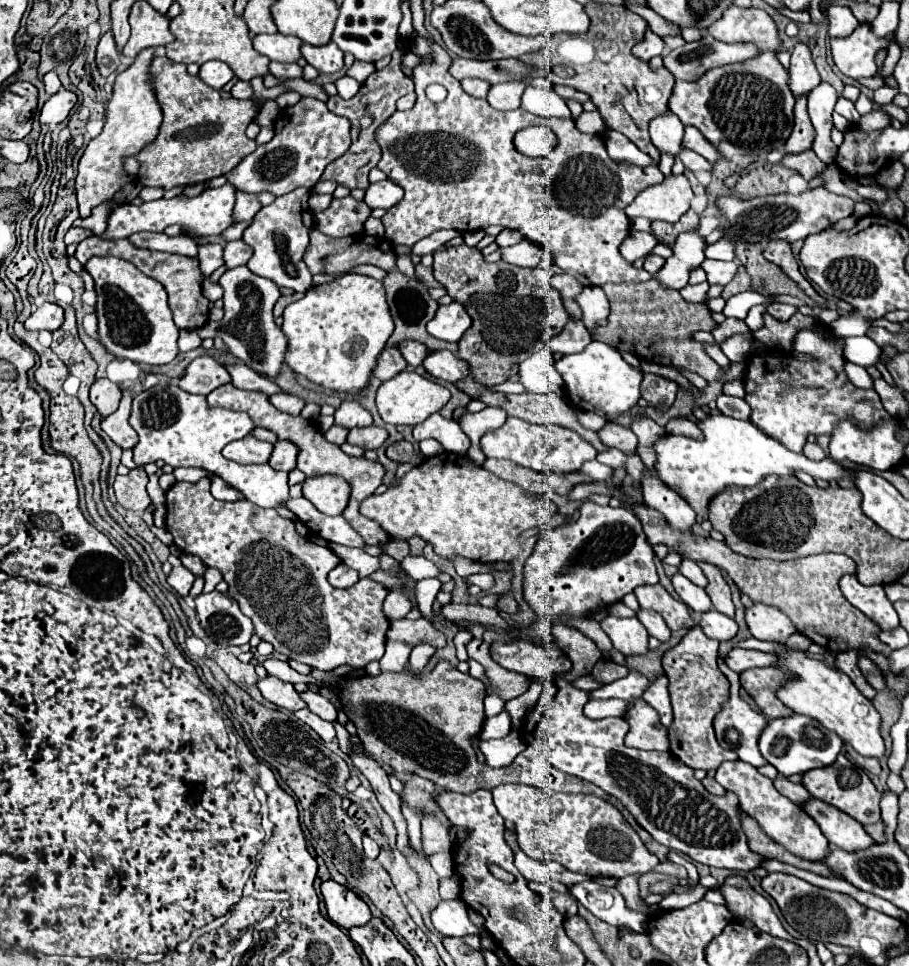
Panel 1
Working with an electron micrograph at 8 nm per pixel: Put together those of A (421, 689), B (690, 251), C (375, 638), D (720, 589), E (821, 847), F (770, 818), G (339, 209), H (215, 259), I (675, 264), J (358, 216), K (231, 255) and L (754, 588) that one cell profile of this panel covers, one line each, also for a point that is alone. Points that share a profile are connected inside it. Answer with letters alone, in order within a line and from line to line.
A
B I
C
D
E F
G J
H
K
L

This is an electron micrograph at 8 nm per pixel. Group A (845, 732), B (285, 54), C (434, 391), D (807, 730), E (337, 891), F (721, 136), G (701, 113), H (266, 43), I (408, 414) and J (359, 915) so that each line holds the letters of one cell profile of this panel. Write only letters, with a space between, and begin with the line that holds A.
A
B H
C I
D
E J
F G

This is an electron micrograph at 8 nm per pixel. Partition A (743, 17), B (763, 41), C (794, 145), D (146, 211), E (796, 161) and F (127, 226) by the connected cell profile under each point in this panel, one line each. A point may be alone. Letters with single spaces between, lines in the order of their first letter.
A B
C
D F
E

